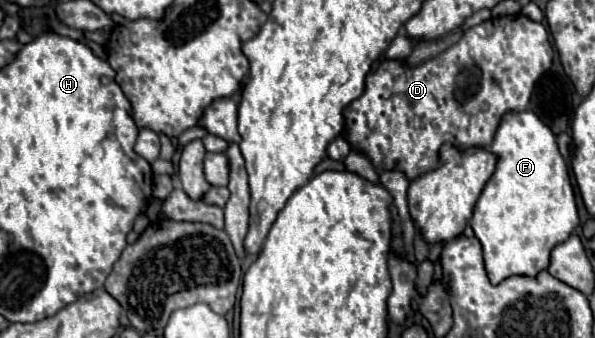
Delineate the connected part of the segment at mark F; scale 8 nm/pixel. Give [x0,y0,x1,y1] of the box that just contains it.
[471,113,579,285]

